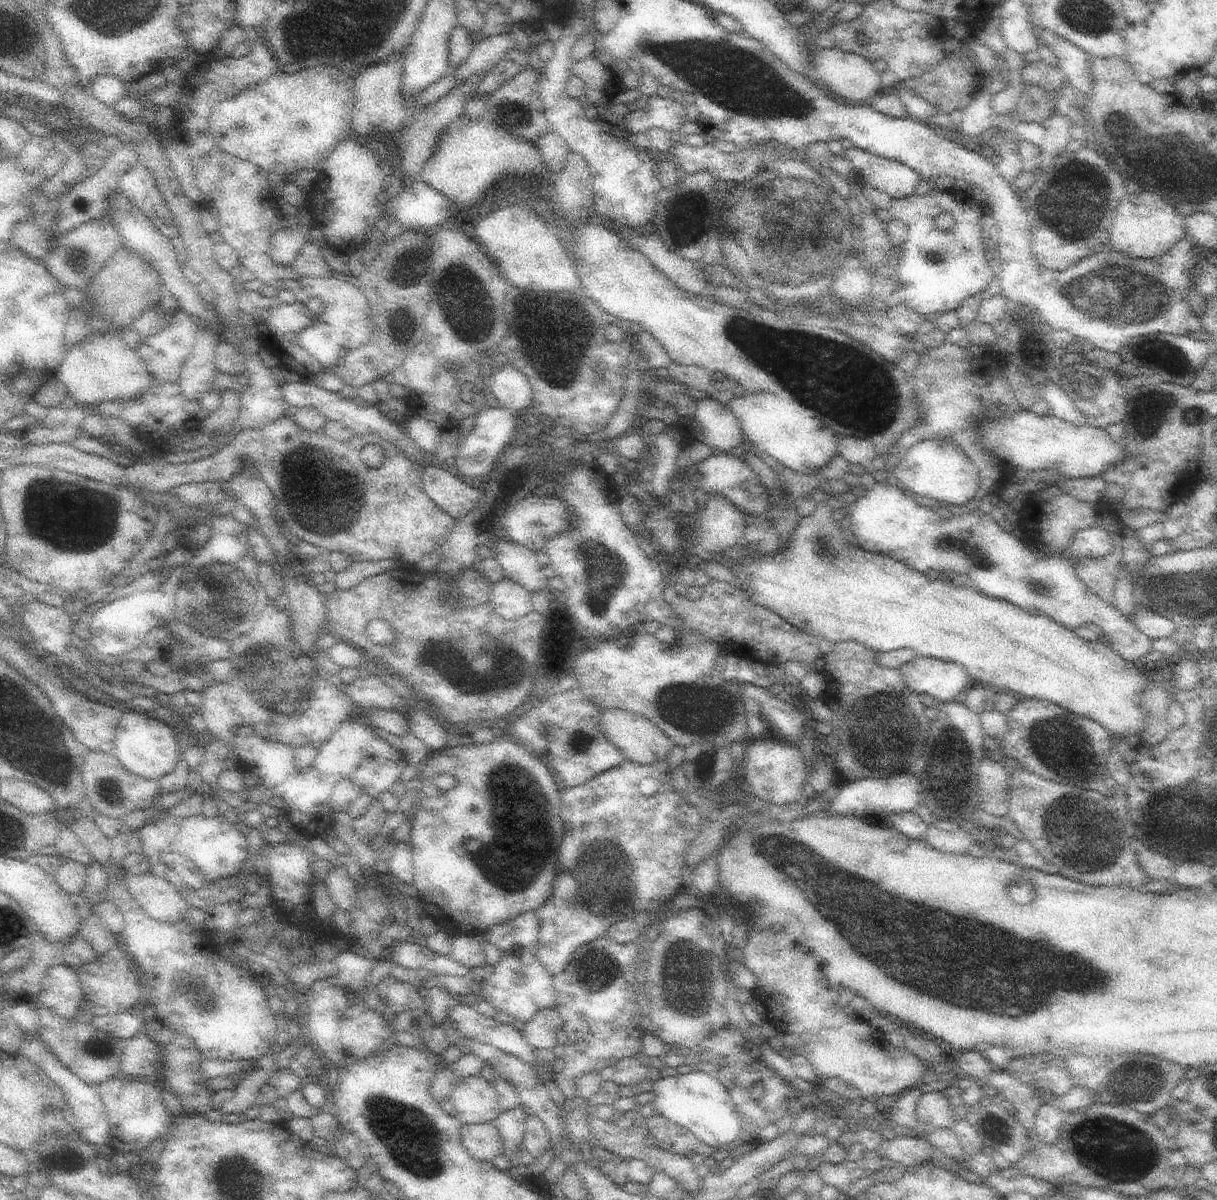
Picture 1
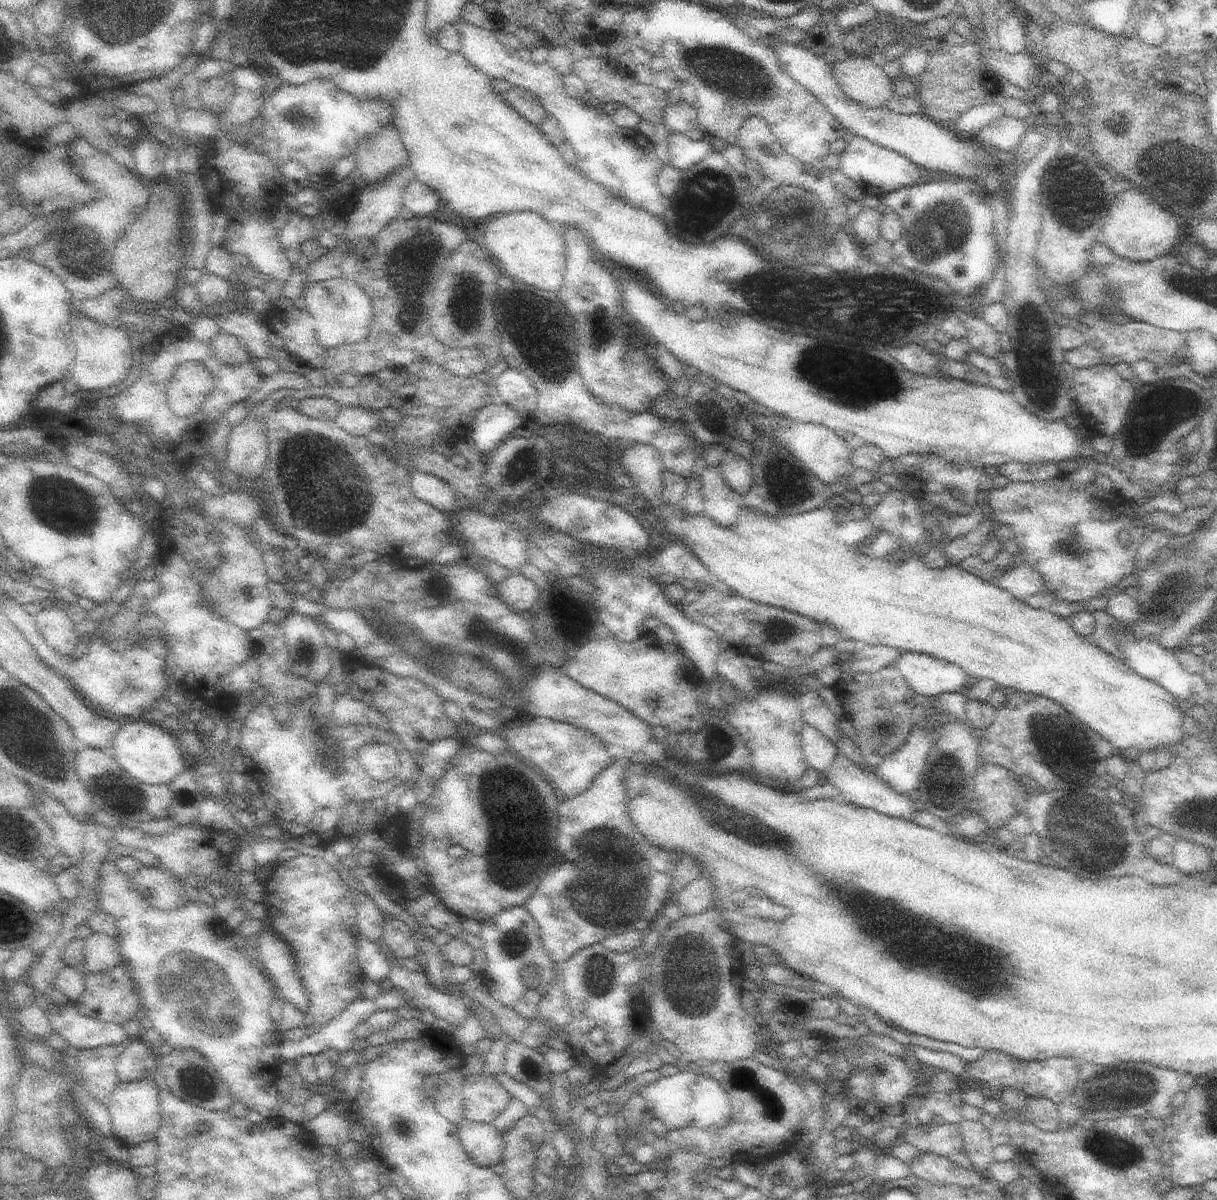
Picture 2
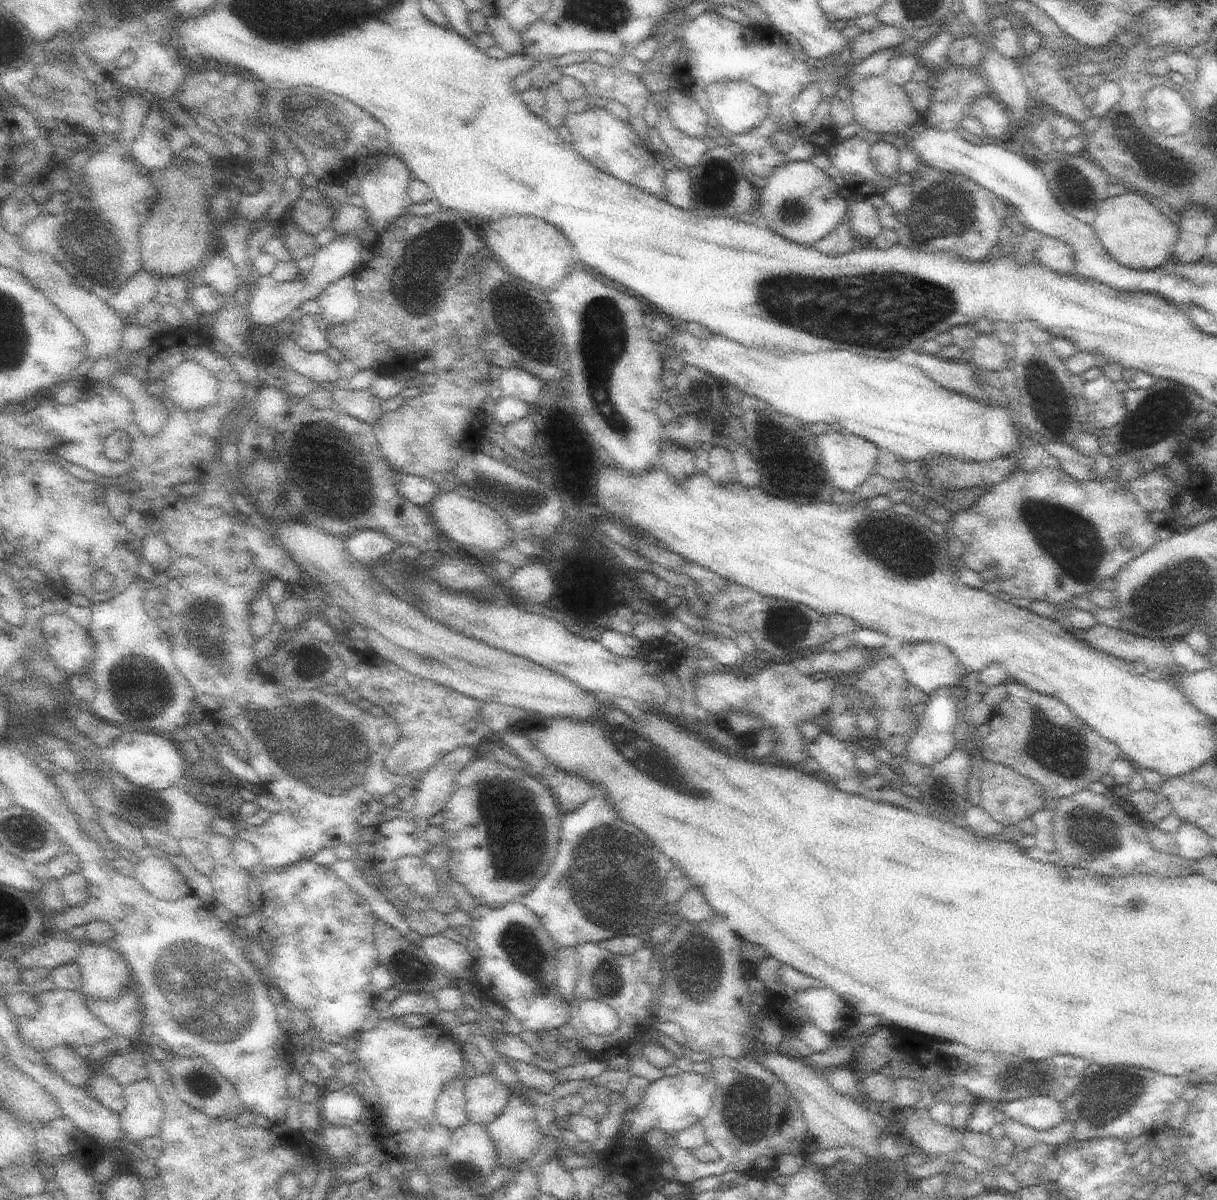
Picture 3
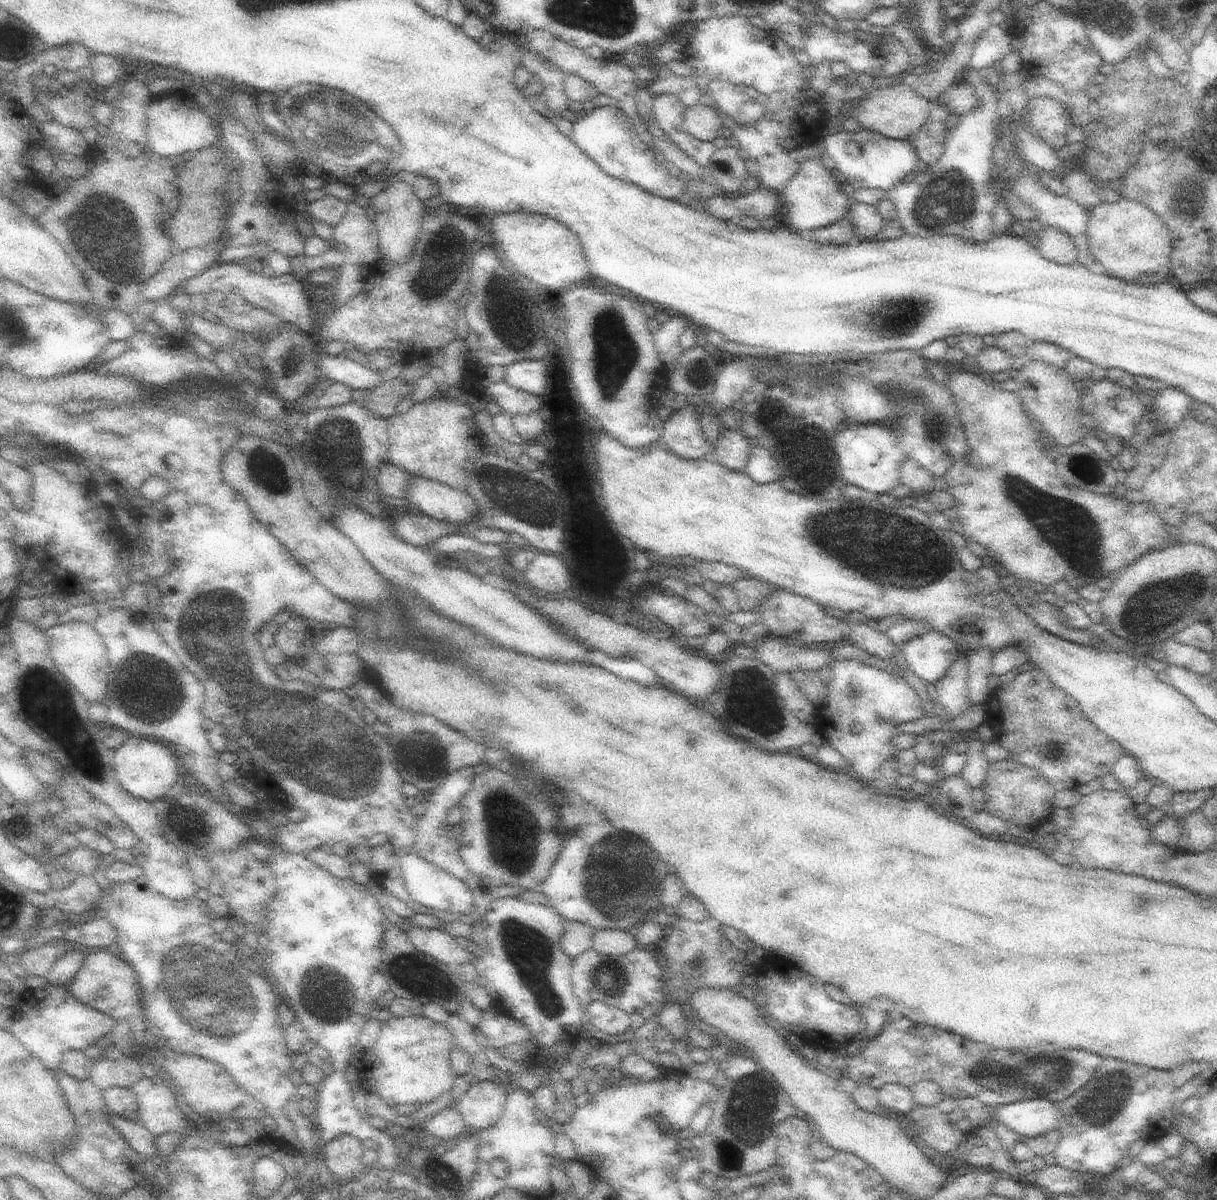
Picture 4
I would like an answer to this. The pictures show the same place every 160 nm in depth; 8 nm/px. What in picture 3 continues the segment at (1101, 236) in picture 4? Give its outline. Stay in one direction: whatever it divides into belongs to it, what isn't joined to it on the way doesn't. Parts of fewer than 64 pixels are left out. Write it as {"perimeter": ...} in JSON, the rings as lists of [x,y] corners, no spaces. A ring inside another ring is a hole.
{"perimeter":[[[1132,188],[1117,197],[1107,196],[1100,204],[1092,226],[1106,252],[1118,264],[1135,271],[1163,267],[1173,258],[1179,231],[1166,215]]]}

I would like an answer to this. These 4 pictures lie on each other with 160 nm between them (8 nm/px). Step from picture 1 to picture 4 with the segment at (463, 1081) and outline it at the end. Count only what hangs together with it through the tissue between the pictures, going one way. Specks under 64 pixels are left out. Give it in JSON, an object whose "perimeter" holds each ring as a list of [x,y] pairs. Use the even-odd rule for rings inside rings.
{"perimeter":[[[476,1080],[470,1088],[455,1099],[455,1105],[466,1126],[480,1131],[488,1128],[502,1116],[509,1089],[494,1081]]]}

